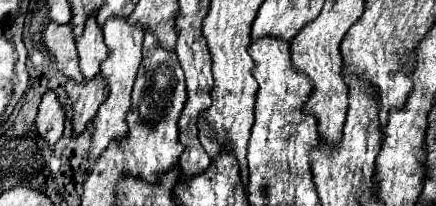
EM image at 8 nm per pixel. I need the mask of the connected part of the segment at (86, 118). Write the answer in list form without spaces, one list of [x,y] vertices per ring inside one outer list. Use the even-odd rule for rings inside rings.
[[[100,77],[80,85],[66,81],[66,95],[72,105],[72,133],[78,137],[94,119],[100,103],[104,101],[104,87],[100,87]]]

